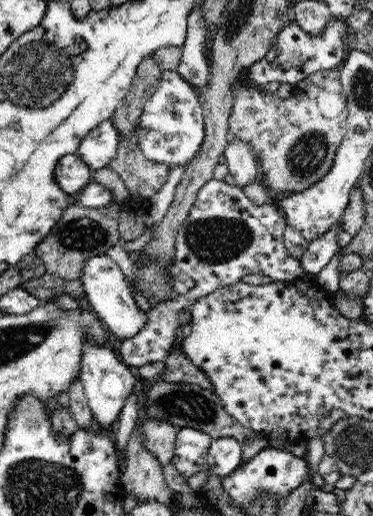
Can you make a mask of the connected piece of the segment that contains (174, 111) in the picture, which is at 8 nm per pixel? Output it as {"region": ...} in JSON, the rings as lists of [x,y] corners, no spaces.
{"region":[[[167,70],[161,75],[157,90],[145,104],[140,117],[139,148],[147,159],[168,165],[188,164],[199,152],[205,135],[202,106],[198,93],[177,72]]]}

